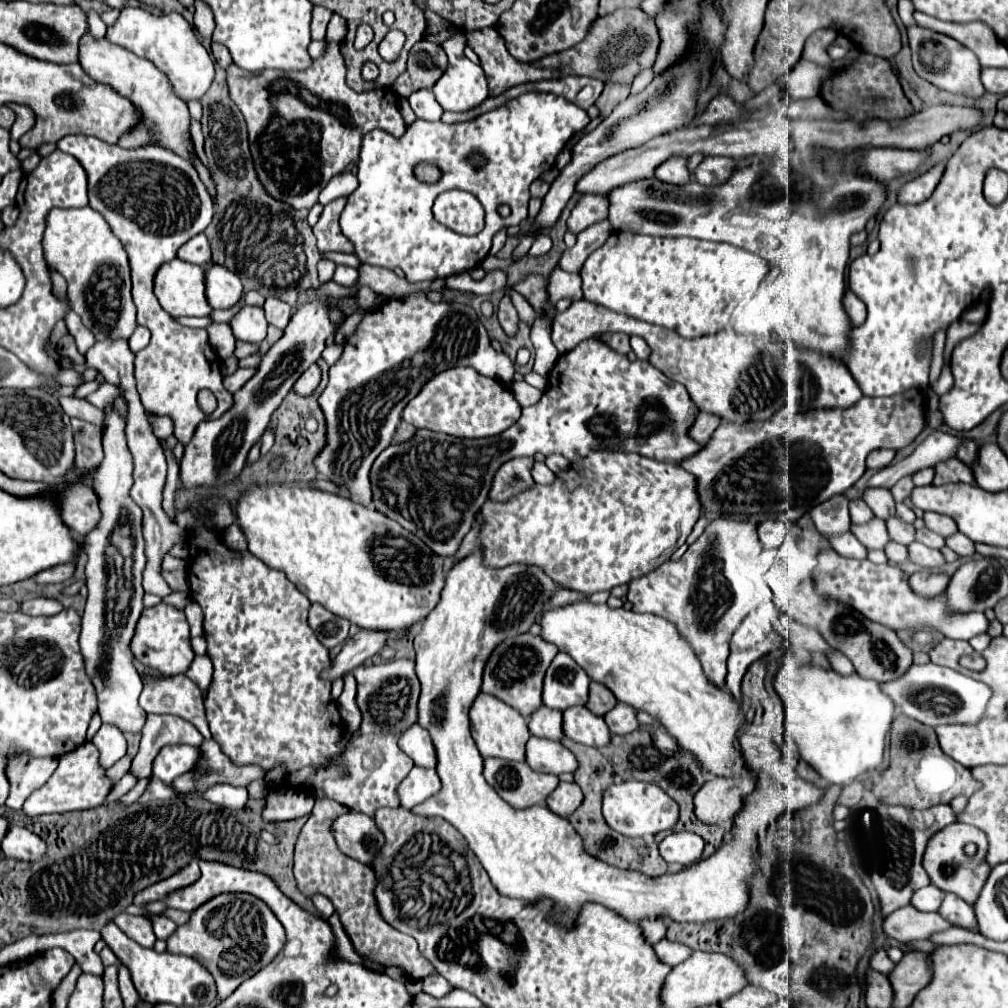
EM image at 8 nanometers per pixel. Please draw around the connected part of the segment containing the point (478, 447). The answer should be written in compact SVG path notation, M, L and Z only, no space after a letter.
M587 338L583 340L579 346L575 346L571 352L563 354L559 358L559 362L555 364L555 370L551 370L549 374L549 388L545 390L545 394L541 396L541 400L535 404L535 406L529 406L529 408L523 408L523 414L519 418L519 422L511 428L507 428L503 434L499 436L491 436L491 438L479 438L479 440L467 440L467 438L455 438L455 436L447 436L447 434L437 434L437 432L431 432L431 430L417 430L415 436L411 440L401 442L401 444L391 444L387 446L375 460L373 464L373 474L371 474L371 482L375 484L373 486L373 504L375 508L381 512L381 514L387 514L391 520L399 522L403 528L411 530L415 536L419 536L435 554L439 556L445 556L445 558L451 558L455 556L455 552L459 550L461 546L461 540L465 538L465 534L471 530L473 522L475 522L475 512L483 506L483 502L487 500L487 494L489 494L489 488L491 488L491 482L493 482L493 476L495 472L509 460L513 458L523 458L523 456L535 456L537 452L541 452L543 456L549 456L549 454L563 454L569 462L577 462L581 458L587 458L591 452L595 450L619 450L619 452L635 452L635 454L641 454L641 456L647 456L647 458L655 458L655 460L665 460L665 462L679 462L691 454L695 454L697 450L701 450L701 444L697 442L691 442L691 438L687 438L687 426L691 426L691 422L695 420L695 414L697 414L697 406L691 402L687 390L683 384L679 382L673 382L669 380L667 376L663 376L655 366L651 366L649 362L643 362L643 360L635 360L631 362L627 358L627 354L619 354L615 352L607 342L599 340L599 338Z

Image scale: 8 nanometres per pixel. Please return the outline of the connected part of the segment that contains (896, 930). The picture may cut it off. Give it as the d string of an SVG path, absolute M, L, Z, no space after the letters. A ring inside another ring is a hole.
M913 906L899 908L891 912L883 928L889 938L895 938L897 942L913 942L913 940L929 940L937 932L945 932L951 928L951 924L937 912L921 912Z

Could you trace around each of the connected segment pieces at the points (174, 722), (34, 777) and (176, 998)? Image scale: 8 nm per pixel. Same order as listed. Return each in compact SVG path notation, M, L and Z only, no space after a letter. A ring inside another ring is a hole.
M147 716L147 726L143 728L141 748L133 758L133 772L137 778L145 778L151 774L151 758L165 744L193 744L201 746L203 734L187 720L179 716Z
M15 758L7 778L11 782L11 794L7 798L9 810L21 810L31 792L41 788L57 768L57 758Z
M109 920L103 926L101 936L107 942L107 946L115 952L119 962L127 964L127 968L131 970L133 984L145 1002L151 1002L151 1004L169 1002L169 1004L177 1004L177 1006L201 1006L201 1004L209 1004L217 998L213 976L197 960L193 960L189 956L175 956L171 952L159 954L155 950L143 948L135 940L127 938L127 934L121 928L117 928L113 920Z

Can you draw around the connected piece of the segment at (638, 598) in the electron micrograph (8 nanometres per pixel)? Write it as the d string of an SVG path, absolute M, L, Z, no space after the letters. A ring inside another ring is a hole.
M713 520L677 562L667 560L657 570L629 582L627 600L633 604L633 610L675 622L681 634L695 646L707 678L717 686L725 686L731 636L741 620L757 606L757 588L743 580L749 564L763 550L755 528L751 522Z

